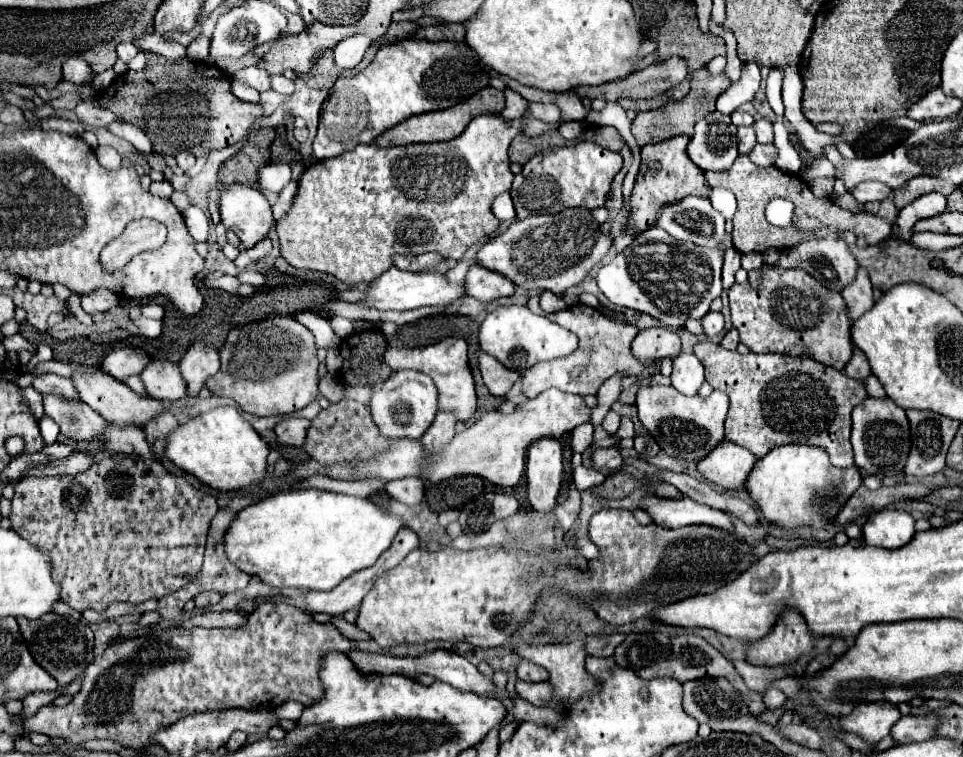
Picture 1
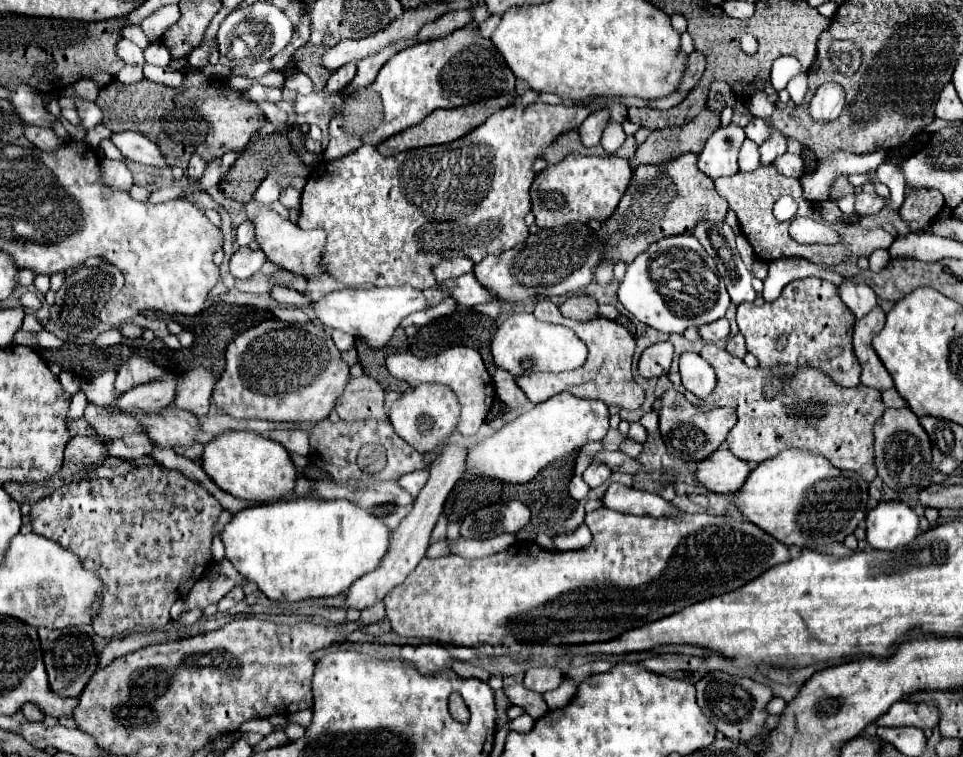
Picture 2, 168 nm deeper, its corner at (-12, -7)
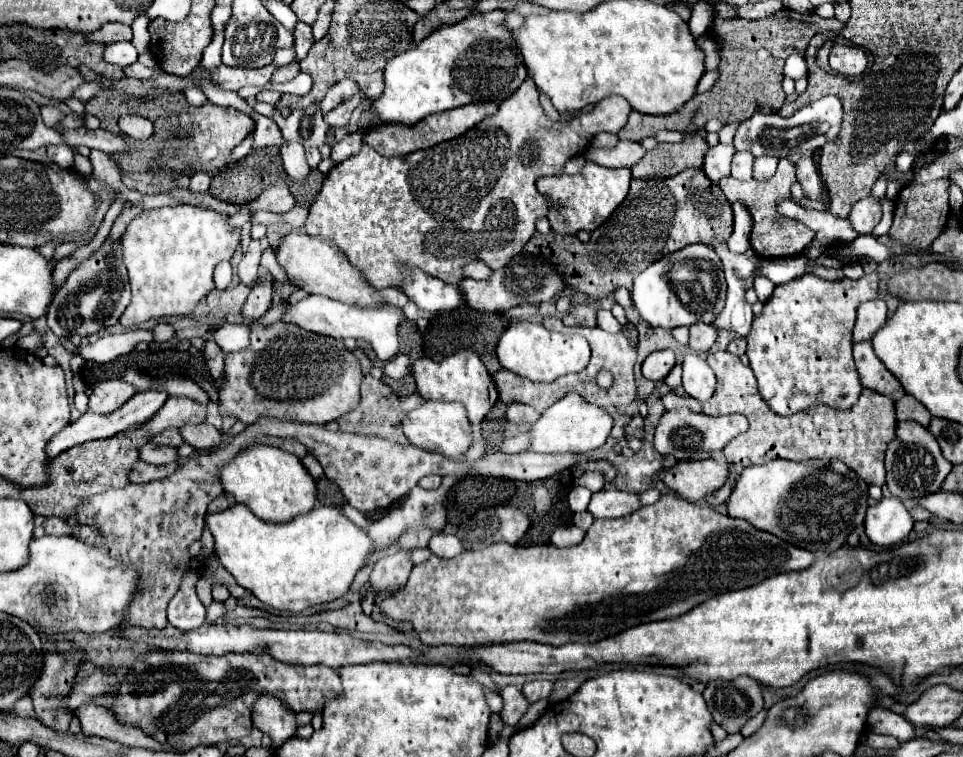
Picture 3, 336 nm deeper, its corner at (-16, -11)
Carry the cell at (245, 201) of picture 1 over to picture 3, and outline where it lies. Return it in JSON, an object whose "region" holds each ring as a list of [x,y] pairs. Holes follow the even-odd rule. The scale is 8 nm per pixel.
{"region":[[[304,233],[286,235],[276,249],[276,261],[286,271],[288,279],[310,295],[324,295],[342,303],[380,303],[378,293],[362,279],[360,271],[348,263],[346,255],[334,243],[328,243],[322,237],[310,237]]]}

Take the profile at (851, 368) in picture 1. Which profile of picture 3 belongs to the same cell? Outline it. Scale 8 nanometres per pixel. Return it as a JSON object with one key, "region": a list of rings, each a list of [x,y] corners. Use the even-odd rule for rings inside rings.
{"region":[[[872,341],[854,343],[854,361],[856,361],[856,369],[860,373],[860,383],[864,387],[868,387],[880,395],[886,395],[892,401],[898,401],[906,395],[902,391],[902,385],[898,383],[898,379],[876,357],[876,353],[872,349]]]}

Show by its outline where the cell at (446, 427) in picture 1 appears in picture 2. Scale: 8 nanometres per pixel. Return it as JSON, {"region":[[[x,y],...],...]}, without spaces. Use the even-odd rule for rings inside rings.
{"region":[[[454,443],[444,445],[440,457],[436,457],[430,465],[430,479],[424,485],[424,489],[418,493],[418,497],[414,499],[412,511],[402,519],[398,529],[392,533],[392,547],[388,549],[388,555],[380,561],[380,567],[376,571],[356,579],[356,583],[352,583],[352,587],[348,589],[348,599],[346,599],[348,607],[366,609],[370,605],[376,605],[378,601],[382,601],[386,597],[388,591],[392,591],[396,585],[400,585],[408,577],[408,573],[414,571],[414,567],[424,559],[430,533],[438,521],[438,515],[442,513],[444,501],[446,501],[448,493],[452,491],[452,487],[456,485],[456,481],[464,473],[464,459],[466,459],[466,453],[460,445],[454,445]]]}

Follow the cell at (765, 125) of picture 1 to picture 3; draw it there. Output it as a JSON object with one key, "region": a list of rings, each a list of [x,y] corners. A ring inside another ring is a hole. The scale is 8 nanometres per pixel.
{"region":[[[772,155],[758,157],[754,163],[754,177],[756,179],[770,179],[776,171],[776,165],[778,165],[778,159]]]}

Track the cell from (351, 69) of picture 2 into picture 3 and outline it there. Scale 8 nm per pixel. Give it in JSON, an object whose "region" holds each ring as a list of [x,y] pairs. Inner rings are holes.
{"region":[[[350,77],[338,81],[338,83],[326,93],[326,97],[320,101],[320,109],[322,109],[322,113],[328,113],[330,109],[334,109],[336,105],[340,105],[342,101],[350,99],[356,91],[358,91],[358,85],[356,85],[356,81],[352,81]]]}

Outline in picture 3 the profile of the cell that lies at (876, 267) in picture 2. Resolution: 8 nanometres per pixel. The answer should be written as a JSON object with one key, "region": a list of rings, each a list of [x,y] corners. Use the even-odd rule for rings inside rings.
{"region":[[[876,271],[866,273],[858,281],[824,281],[804,275],[774,289],[762,313],[754,317],[746,337],[746,355],[758,379],[760,395],[774,413],[792,415],[816,403],[846,409],[858,401],[862,385],[852,359],[852,329],[858,305],[876,297]]]}

